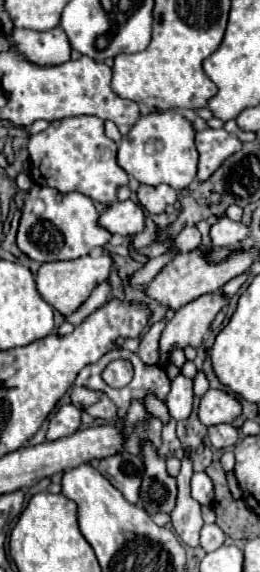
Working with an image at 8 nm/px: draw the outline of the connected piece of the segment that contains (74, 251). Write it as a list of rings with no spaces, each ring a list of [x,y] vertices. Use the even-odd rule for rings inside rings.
[[[35,185],[31,187],[23,205],[23,215],[17,231],[17,247],[29,259],[39,263],[89,255],[93,247],[103,247],[111,239],[111,233],[97,225],[97,217],[99,213],[89,197],[81,193],[59,193],[57,189]],[[37,199],[43,203],[43,211],[33,209],[33,203]]]

